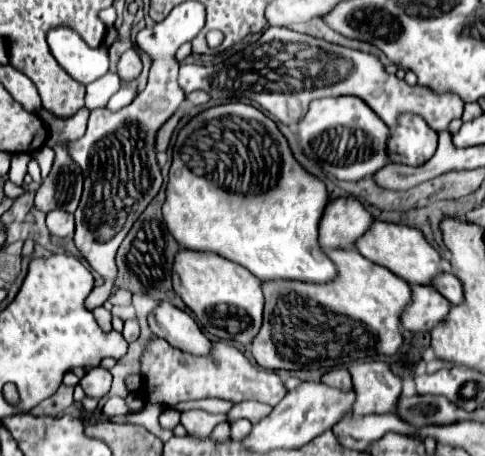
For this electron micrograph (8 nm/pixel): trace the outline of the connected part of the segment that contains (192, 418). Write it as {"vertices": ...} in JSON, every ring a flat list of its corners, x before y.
{"vertices":[[189,410,181,412,181,424,187,428,189,434,195,436,209,436,217,422,225,422,226,414,209,414,205,410]]}

